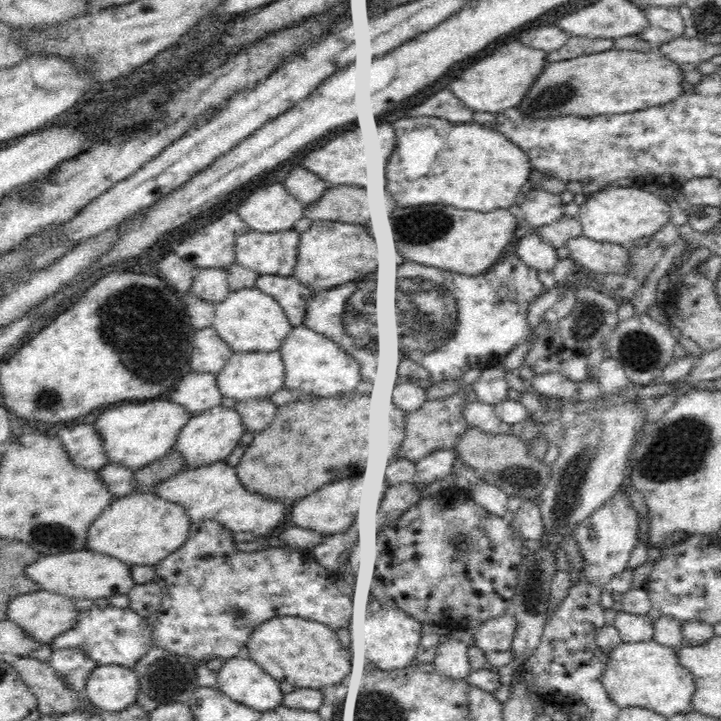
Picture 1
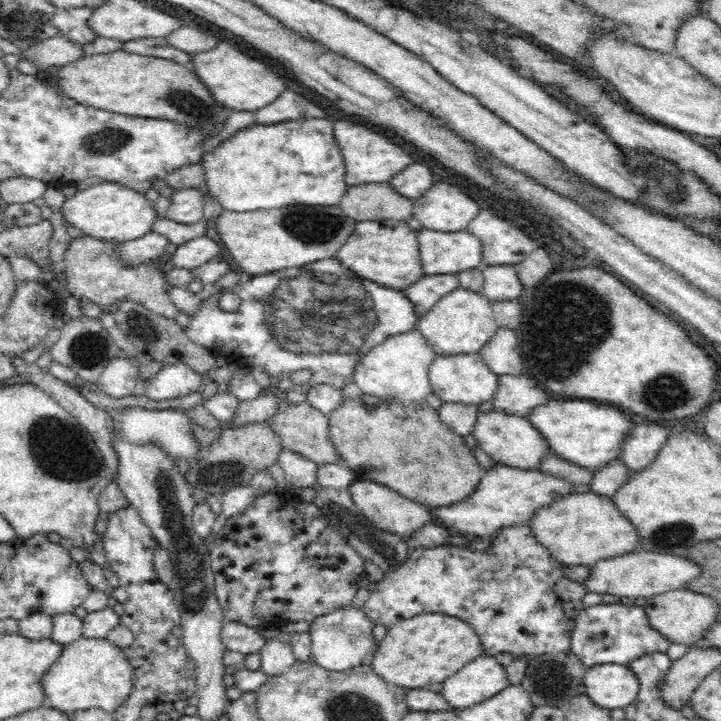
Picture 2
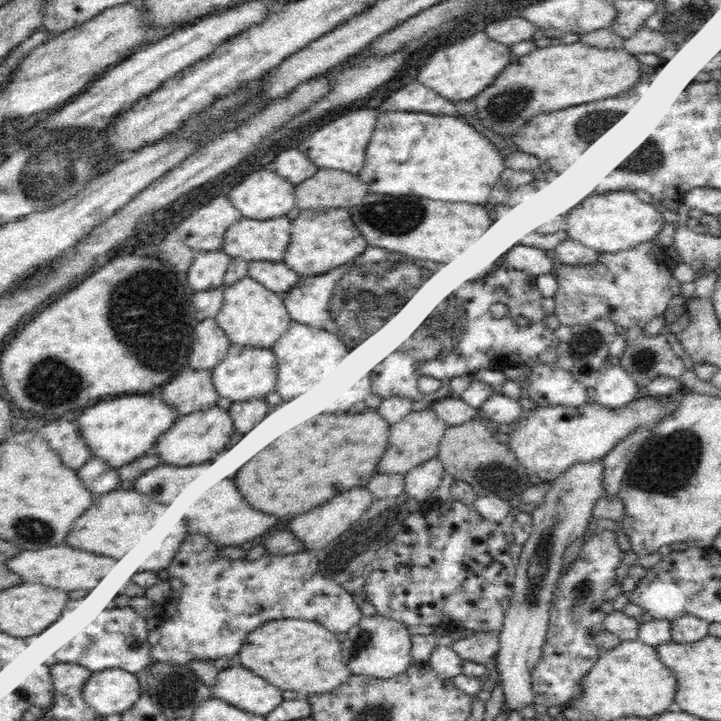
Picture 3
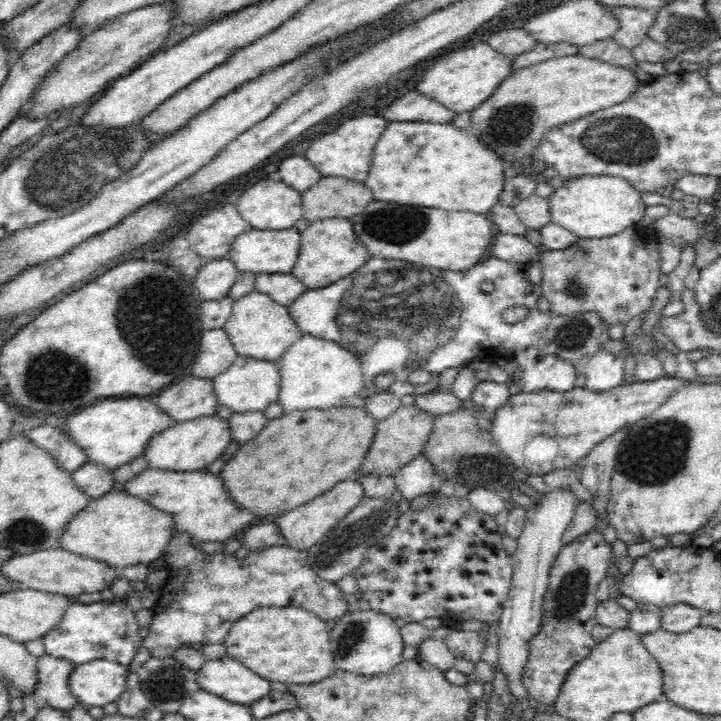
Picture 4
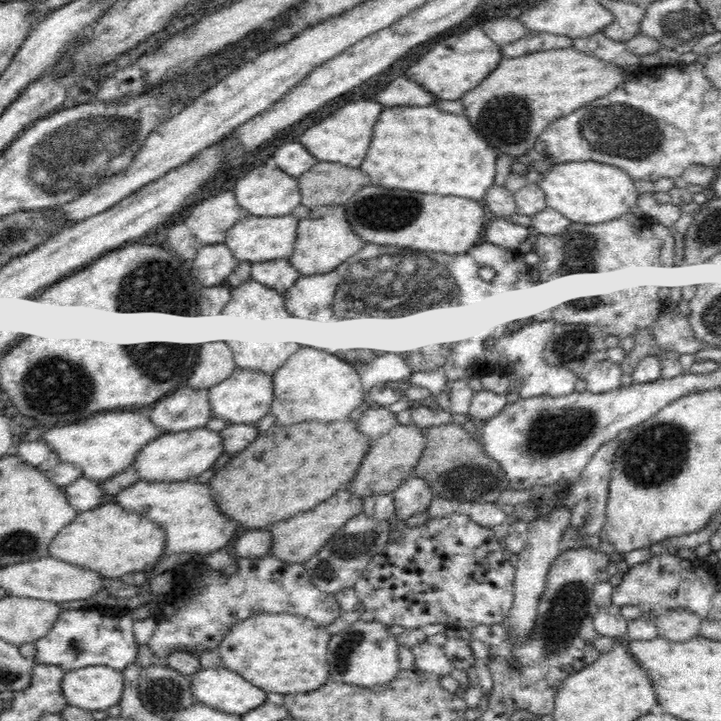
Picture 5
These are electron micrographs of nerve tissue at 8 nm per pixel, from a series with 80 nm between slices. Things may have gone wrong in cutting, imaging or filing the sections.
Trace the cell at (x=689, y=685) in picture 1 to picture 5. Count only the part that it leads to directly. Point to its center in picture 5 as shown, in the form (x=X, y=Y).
(x=605, y=698)

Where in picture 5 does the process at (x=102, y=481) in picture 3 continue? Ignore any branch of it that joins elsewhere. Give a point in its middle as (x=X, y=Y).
(x=84, y=494)

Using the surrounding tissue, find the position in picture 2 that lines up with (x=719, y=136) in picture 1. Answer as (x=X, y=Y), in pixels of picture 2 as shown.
(x=8, y=136)

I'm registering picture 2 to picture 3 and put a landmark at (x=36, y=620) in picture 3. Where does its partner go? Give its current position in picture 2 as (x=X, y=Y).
(x=678, y=626)

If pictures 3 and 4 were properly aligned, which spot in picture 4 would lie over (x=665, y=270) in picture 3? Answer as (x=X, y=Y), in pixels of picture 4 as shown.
(x=653, y=257)

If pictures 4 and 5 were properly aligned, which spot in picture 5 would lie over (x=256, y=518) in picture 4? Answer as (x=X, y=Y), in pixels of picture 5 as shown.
(x=257, y=526)

